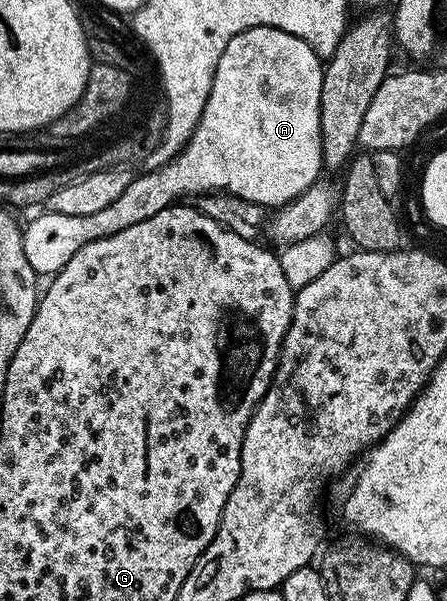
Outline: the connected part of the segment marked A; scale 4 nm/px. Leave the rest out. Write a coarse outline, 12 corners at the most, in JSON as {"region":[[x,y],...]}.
{"region":[[245,29],[183,150],[98,213],[44,210],[25,261],[89,241],[186,195],[278,209],[324,170],[324,60]]}

